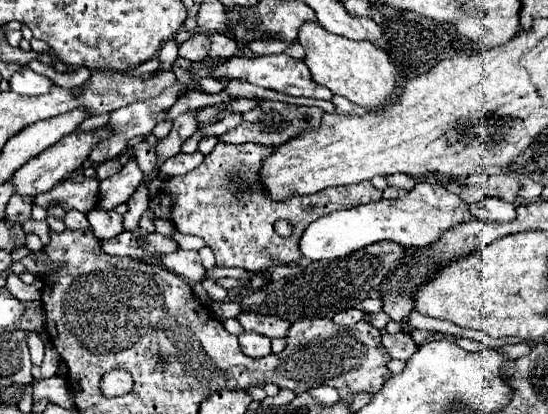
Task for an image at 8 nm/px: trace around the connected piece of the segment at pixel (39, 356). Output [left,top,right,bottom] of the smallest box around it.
[28,331,44,365]

